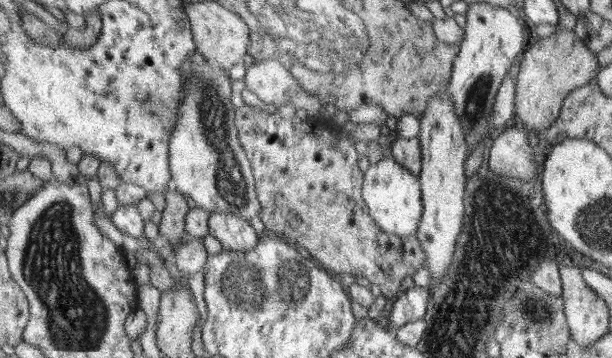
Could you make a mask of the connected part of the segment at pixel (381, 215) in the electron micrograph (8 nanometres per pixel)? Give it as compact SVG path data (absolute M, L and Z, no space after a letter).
M380 137L381 145L391 146L391 154L387 154L381 161L367 164L365 172L366 181L363 185L363 197L369 206L374 220L390 234L398 236L417 236L416 233L424 214L424 201L422 198L422 182L420 177L403 167L392 153L392 144L386 138Z

